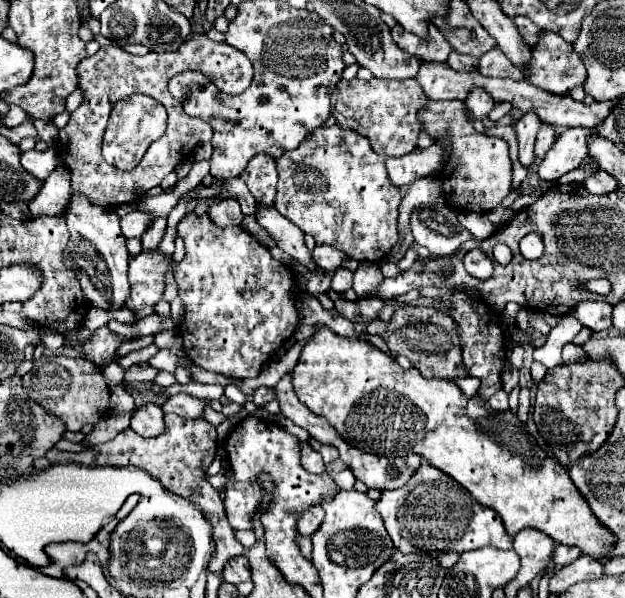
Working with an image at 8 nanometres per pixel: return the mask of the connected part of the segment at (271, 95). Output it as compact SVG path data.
M242 1L236 19L230 21L230 27L226 31L226 43L242 51L252 61L252 85L240 97L230 97L219 91L199 71L184 71L170 79L170 93L184 105L184 111L192 117L204 119L214 129L214 155L210 159L210 175L214 179L240 177L256 153L280 157L284 151L298 147L300 141L312 133L312 129L324 125L324 121L330 117L330 95L336 89L336 83L340 81L344 69L342 47L334 41L332 35L334 29L326 21L320 21L320 17L314 21L290 21L290 9L278 7L278 3L262 7L258 1Z

